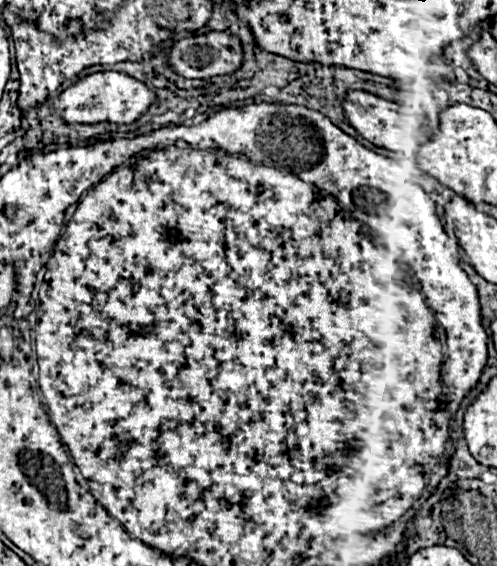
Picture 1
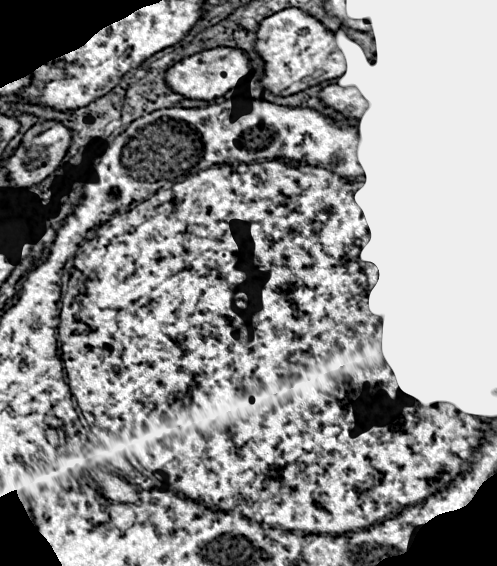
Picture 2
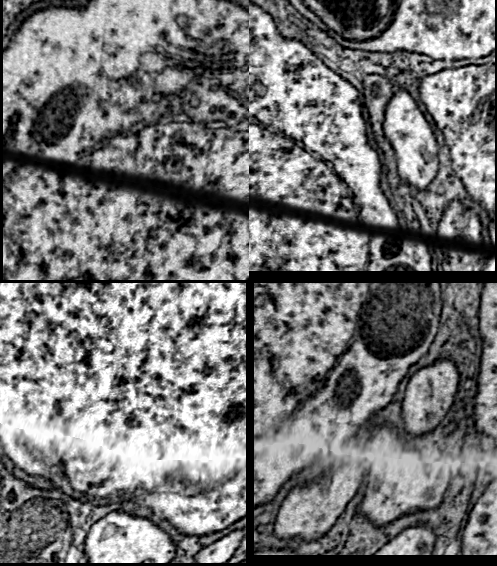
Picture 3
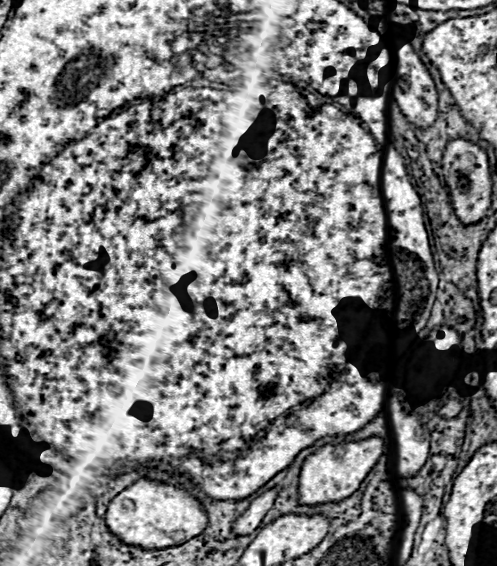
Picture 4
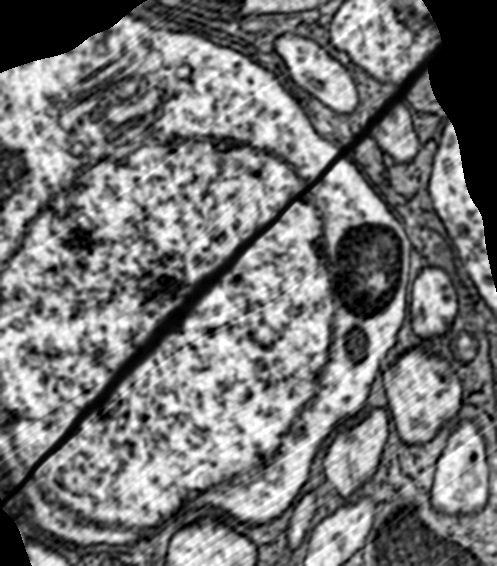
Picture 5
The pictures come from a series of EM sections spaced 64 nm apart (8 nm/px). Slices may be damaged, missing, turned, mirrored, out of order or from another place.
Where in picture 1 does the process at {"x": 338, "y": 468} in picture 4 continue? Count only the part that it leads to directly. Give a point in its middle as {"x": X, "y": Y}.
{"x": 494, "y": 256}

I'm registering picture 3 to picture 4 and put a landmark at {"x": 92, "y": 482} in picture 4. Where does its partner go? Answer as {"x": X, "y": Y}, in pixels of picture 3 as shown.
{"x": 80, "y": 504}

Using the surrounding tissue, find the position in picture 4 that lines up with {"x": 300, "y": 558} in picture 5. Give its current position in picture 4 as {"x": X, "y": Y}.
{"x": 250, "y": 536}

